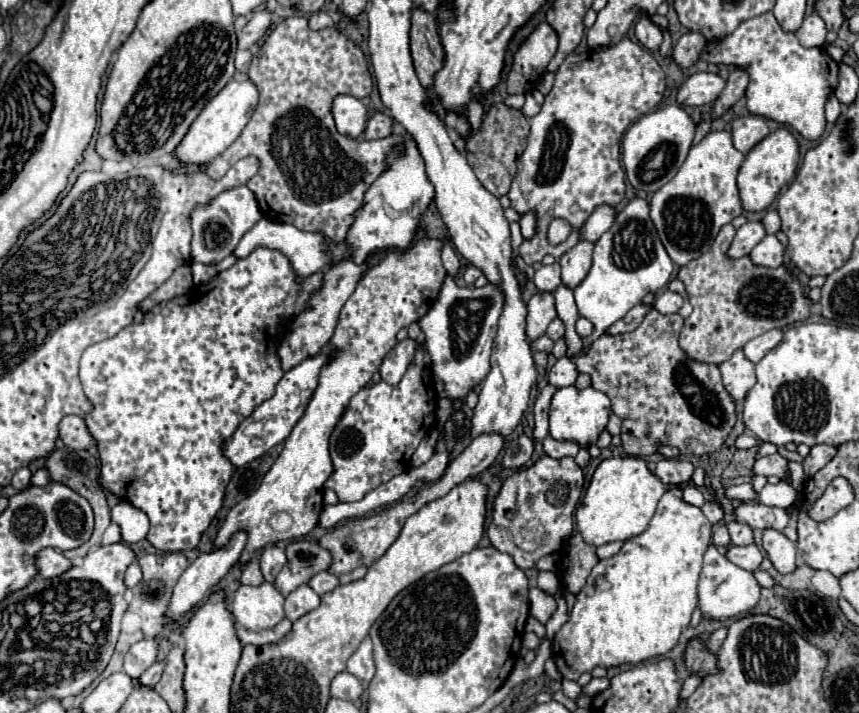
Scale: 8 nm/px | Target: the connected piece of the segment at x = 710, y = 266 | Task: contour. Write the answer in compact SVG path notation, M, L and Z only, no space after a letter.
M726 224L718 232L710 252L682 266L678 272L678 278L686 284L688 300L694 306L694 312L684 320L680 348L696 362L718 366L770 328L784 328L810 316L812 302L804 296L804 290L790 268L762 268L754 266L748 256L738 260L726 256L734 234L736 228Z

